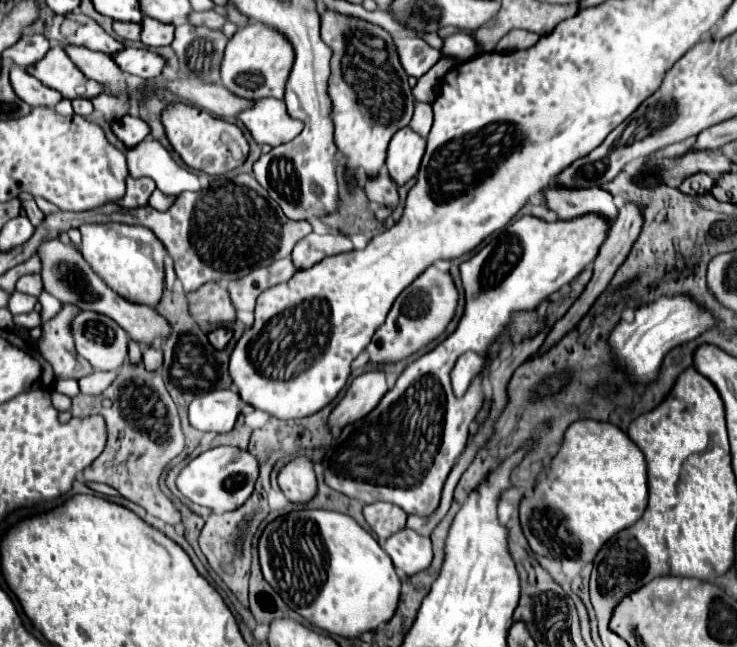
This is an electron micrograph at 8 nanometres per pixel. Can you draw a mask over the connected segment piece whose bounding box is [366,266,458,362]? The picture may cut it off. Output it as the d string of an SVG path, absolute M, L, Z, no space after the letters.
M430 266L396 298L392 310L388 312L386 322L374 332L372 342L366 348L370 352L370 360L396 362L418 352L422 346L426 346L446 330L448 322L456 312L456 304L458 304L458 292L450 274Z

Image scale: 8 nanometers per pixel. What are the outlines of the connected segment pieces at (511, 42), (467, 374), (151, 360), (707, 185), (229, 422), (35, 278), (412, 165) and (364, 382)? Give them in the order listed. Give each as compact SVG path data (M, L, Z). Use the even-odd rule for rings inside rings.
M512 30L508 36L504 36L498 44L500 52L512 52L512 50L522 50L522 48L530 48L540 36L534 32L526 32L526 30Z
M466 352L462 354L458 360L456 360L456 366L452 368L452 388L454 388L454 394L460 396L466 392L470 380L484 368L484 360L474 354L474 352Z
M146 346L142 350L142 362L148 370L156 370L162 366L162 350L156 350L154 346Z
M692 174L680 184L680 192L690 194L690 196L702 196L710 194L714 186L714 178L708 174Z
M212 390L208 394L196 396L188 410L190 426L200 432L226 434L234 428L234 422L240 414L238 402L240 396L234 390Z
M26 274L22 278L18 278L16 282L16 290L22 294L30 294L30 296L40 296L42 294L42 280L40 274Z
M400 128L388 146L386 168L396 184L406 184L416 176L420 160L426 150L426 138L416 134L412 128Z
M380 370L364 372L352 380L344 398L332 410L328 422L330 426L346 426L364 418L370 410L376 408L380 398L388 392L386 374Z

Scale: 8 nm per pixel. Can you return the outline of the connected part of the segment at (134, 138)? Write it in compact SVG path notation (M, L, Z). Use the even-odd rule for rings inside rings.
M124 116L122 120L114 120L110 126L128 148L138 146L150 134L150 126L138 116Z

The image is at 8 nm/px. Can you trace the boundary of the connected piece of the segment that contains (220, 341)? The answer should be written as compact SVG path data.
M216 328L216 330L212 330L212 332L208 334L210 344L212 344L214 348L218 348L218 350L222 350L222 348L230 342L230 338L232 338L232 332L230 332L228 328Z

